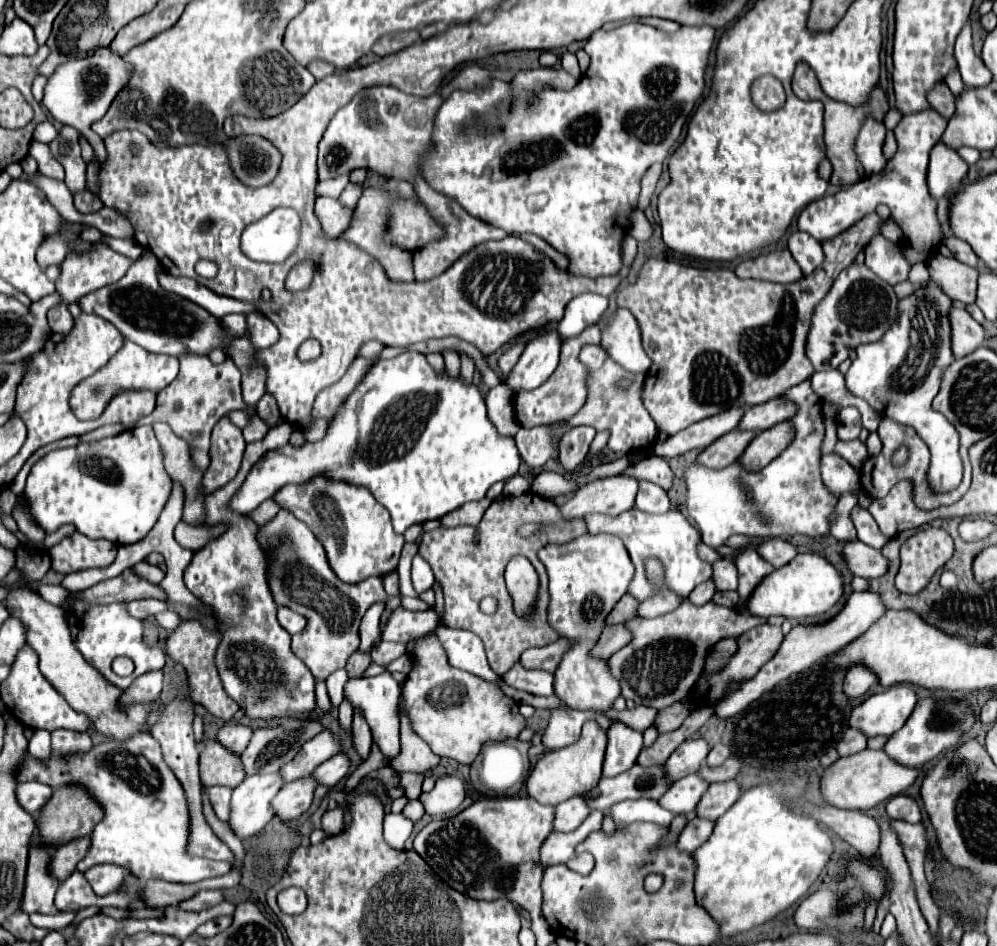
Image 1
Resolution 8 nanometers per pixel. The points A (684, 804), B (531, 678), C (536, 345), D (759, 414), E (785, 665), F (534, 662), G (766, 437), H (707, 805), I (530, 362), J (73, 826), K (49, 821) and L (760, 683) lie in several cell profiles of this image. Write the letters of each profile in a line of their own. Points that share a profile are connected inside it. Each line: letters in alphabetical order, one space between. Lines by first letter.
A
B
C I
D
E L
F
G
H
J K

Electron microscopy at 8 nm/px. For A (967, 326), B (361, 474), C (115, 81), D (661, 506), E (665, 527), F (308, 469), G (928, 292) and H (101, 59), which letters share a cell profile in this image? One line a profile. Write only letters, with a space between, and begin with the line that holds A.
A
B F
C H
D
E
G

